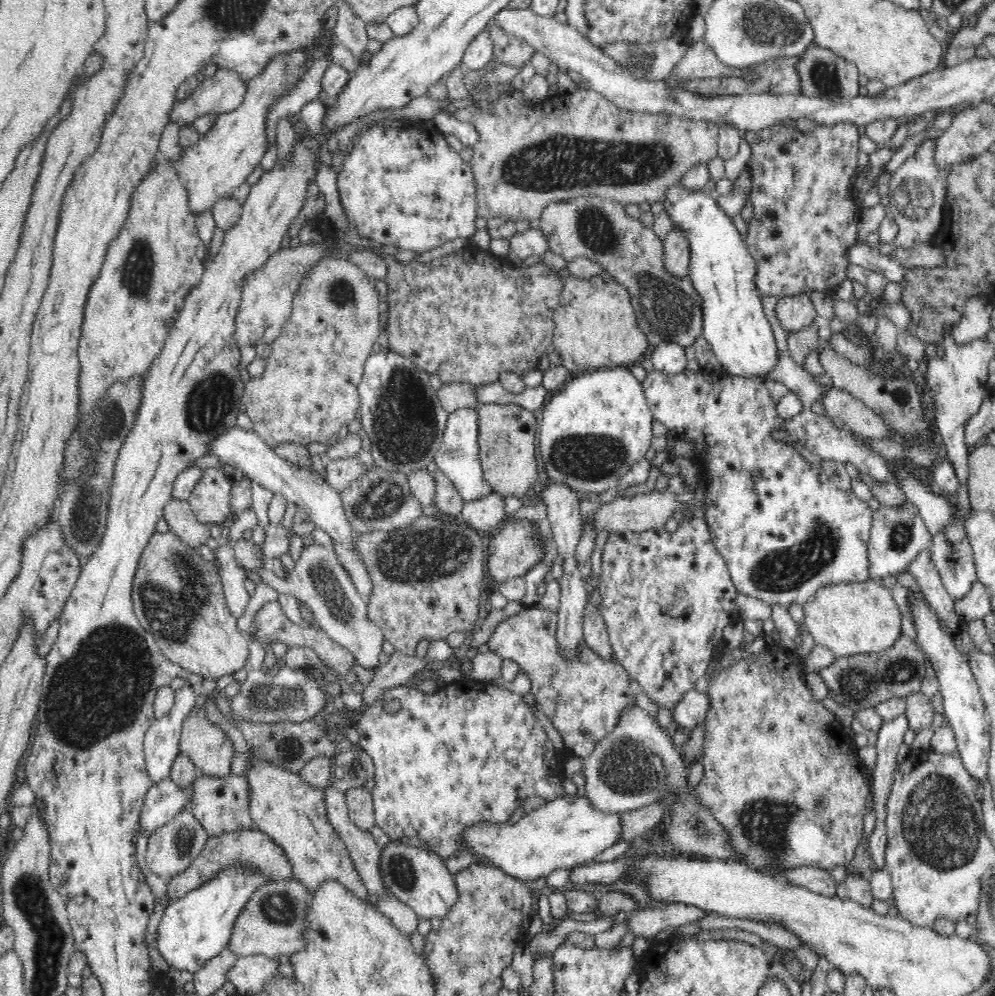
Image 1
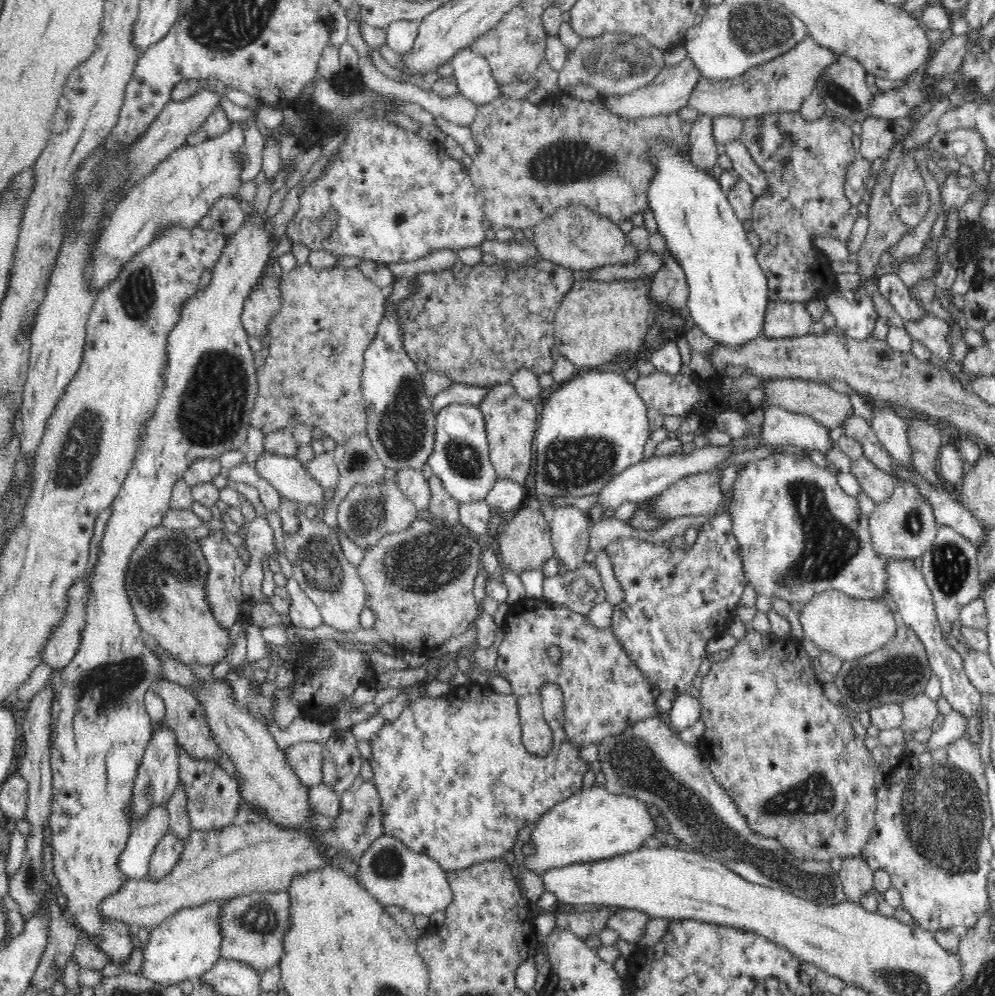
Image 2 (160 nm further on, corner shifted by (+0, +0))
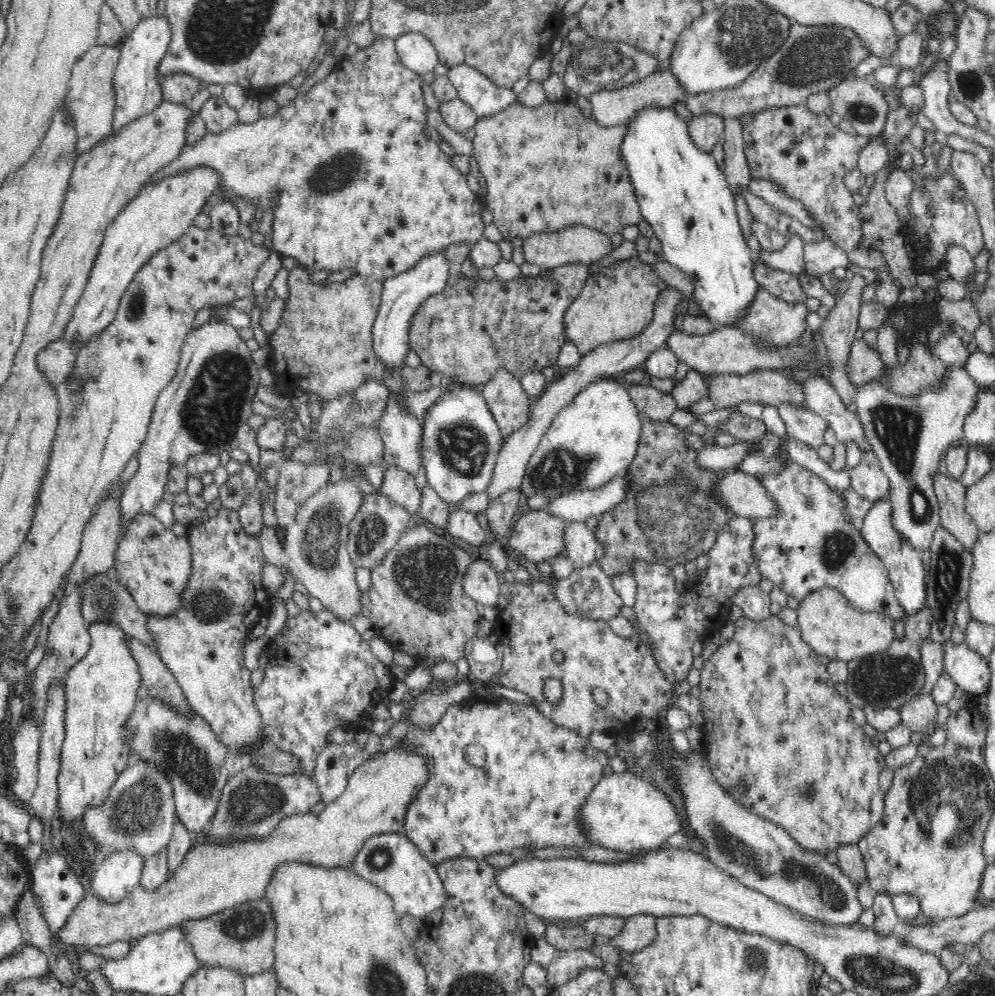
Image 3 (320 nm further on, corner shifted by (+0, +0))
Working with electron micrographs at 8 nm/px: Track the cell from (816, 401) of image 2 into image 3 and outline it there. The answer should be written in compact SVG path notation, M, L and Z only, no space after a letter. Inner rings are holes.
M756 368L756 371L748 374L723 374L718 372L716 375L700 372L706 387L708 387L708 398L716 408L728 408L738 405L741 402L759 402L760 404L771 404L776 407L780 402L795 402L805 408L804 394L800 383L788 379L781 370L768 368Z

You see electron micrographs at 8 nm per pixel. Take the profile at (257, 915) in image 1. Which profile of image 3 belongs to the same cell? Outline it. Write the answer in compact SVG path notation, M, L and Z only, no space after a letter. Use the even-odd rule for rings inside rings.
M264 898L234 905L209 917L184 920L179 926L184 930L184 940L199 958L200 968L222 967L246 976L270 970L275 964L276 923Z

